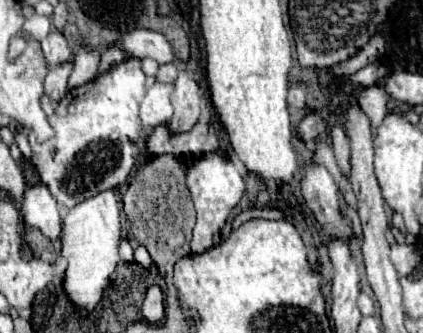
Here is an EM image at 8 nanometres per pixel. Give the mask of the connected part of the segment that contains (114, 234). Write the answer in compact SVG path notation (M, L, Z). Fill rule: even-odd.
M115 190L99 192L67 212L61 234L61 256L67 260L65 292L81 312L91 312L99 304L103 290L107 288L119 262L119 238L121 218Z

